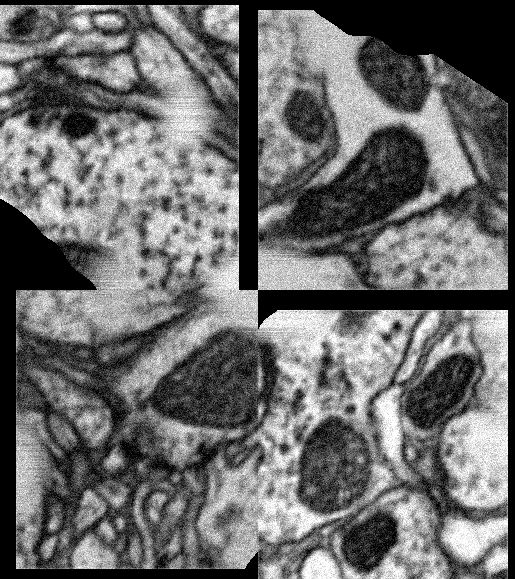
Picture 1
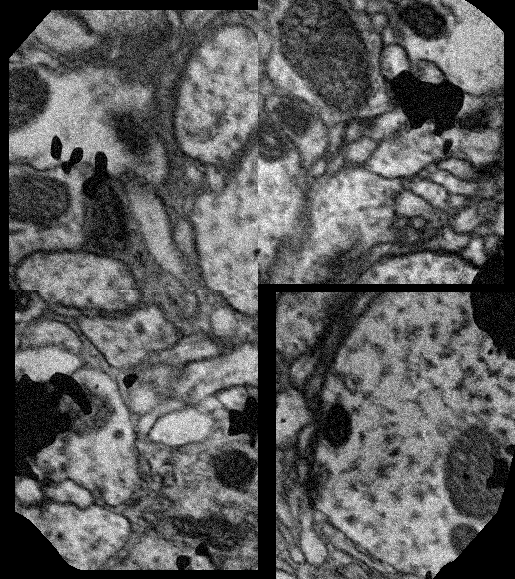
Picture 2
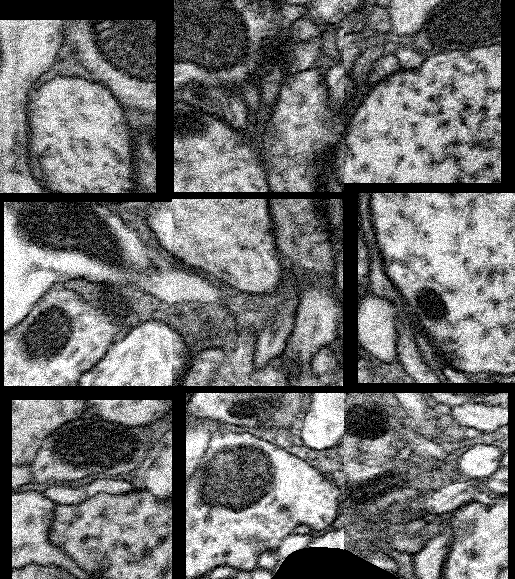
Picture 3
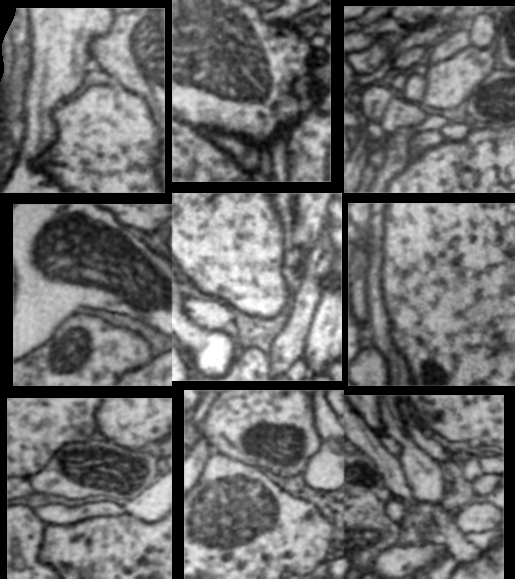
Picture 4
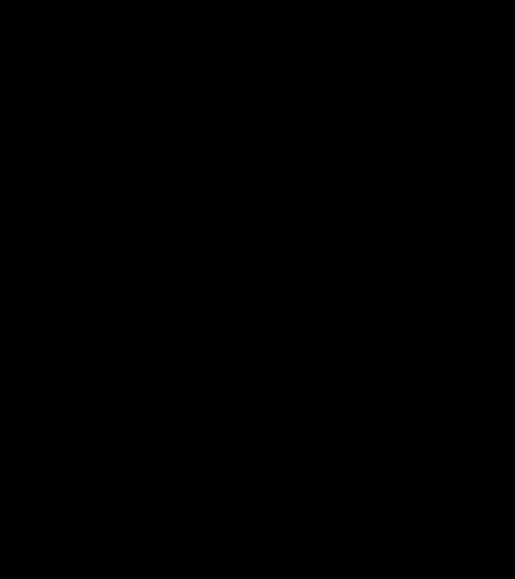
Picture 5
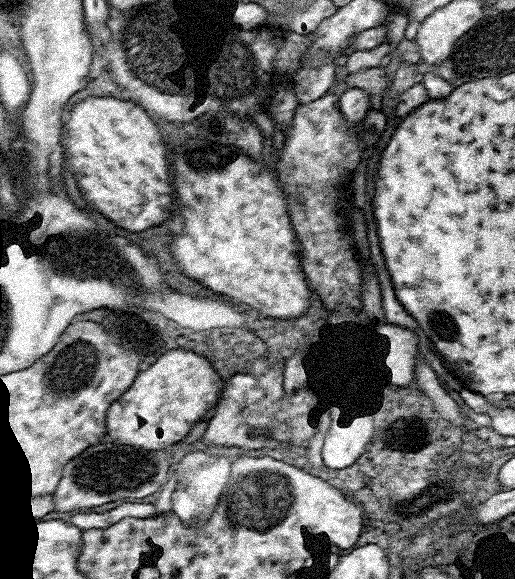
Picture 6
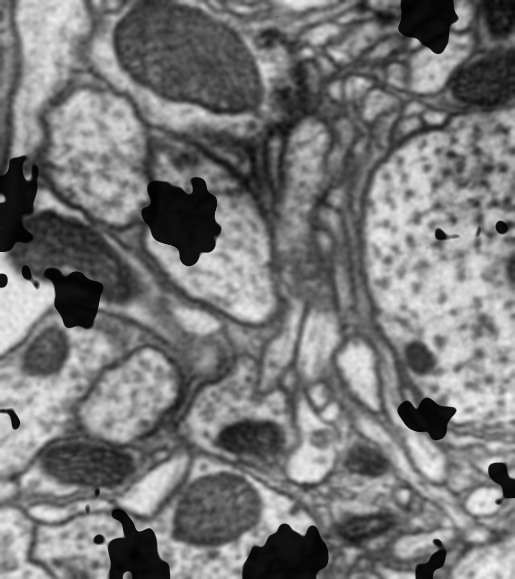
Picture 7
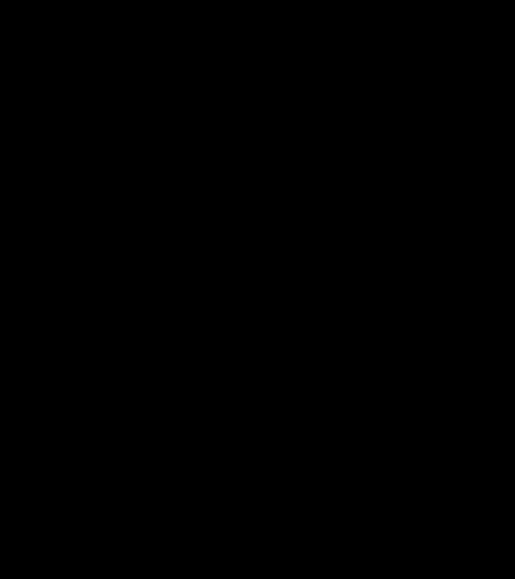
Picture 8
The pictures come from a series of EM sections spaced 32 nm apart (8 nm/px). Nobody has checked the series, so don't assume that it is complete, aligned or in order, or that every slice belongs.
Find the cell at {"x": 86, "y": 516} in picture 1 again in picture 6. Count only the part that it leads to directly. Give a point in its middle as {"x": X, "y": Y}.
{"x": 374, "y": 81}

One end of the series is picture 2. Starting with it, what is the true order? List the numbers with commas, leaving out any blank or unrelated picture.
2, 6, 3, 7, 4, 1

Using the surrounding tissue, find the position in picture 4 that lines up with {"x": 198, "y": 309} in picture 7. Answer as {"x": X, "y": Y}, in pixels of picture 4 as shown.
{"x": 209, "y": 301}

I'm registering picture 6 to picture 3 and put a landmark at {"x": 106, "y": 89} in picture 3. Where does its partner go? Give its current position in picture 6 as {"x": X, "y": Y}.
{"x": 137, "y": 106}

